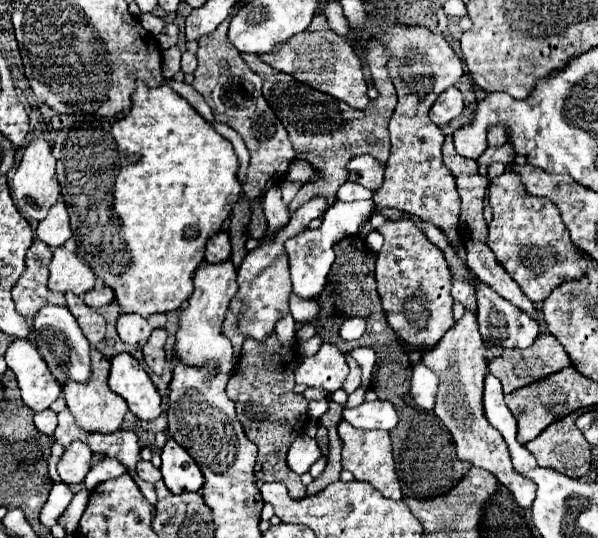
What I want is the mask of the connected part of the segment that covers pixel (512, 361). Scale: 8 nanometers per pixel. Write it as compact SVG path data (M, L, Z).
M538 334L534 344L526 350L504 350L502 356L492 358L488 364L488 370L502 382L504 386L504 394L510 394L522 386L528 386L540 378L546 378L548 374L554 374L566 366L570 366L570 358L566 354L566 350L556 342L556 338L552 338L550 334Z

